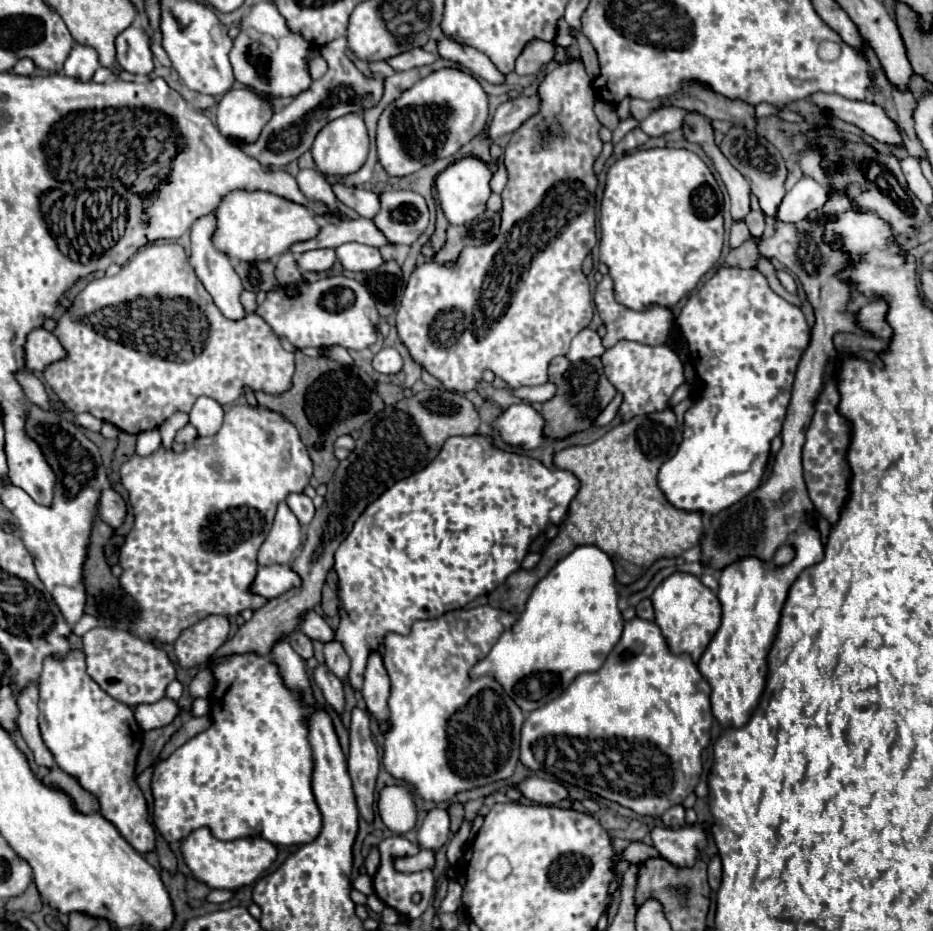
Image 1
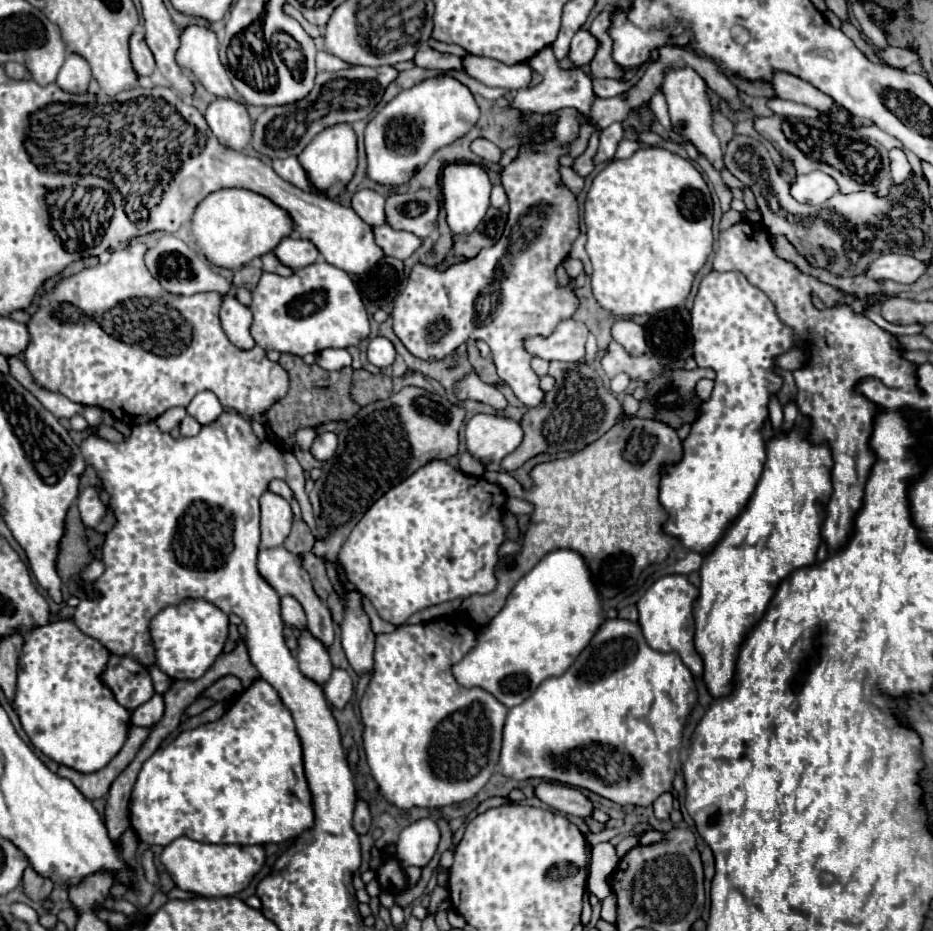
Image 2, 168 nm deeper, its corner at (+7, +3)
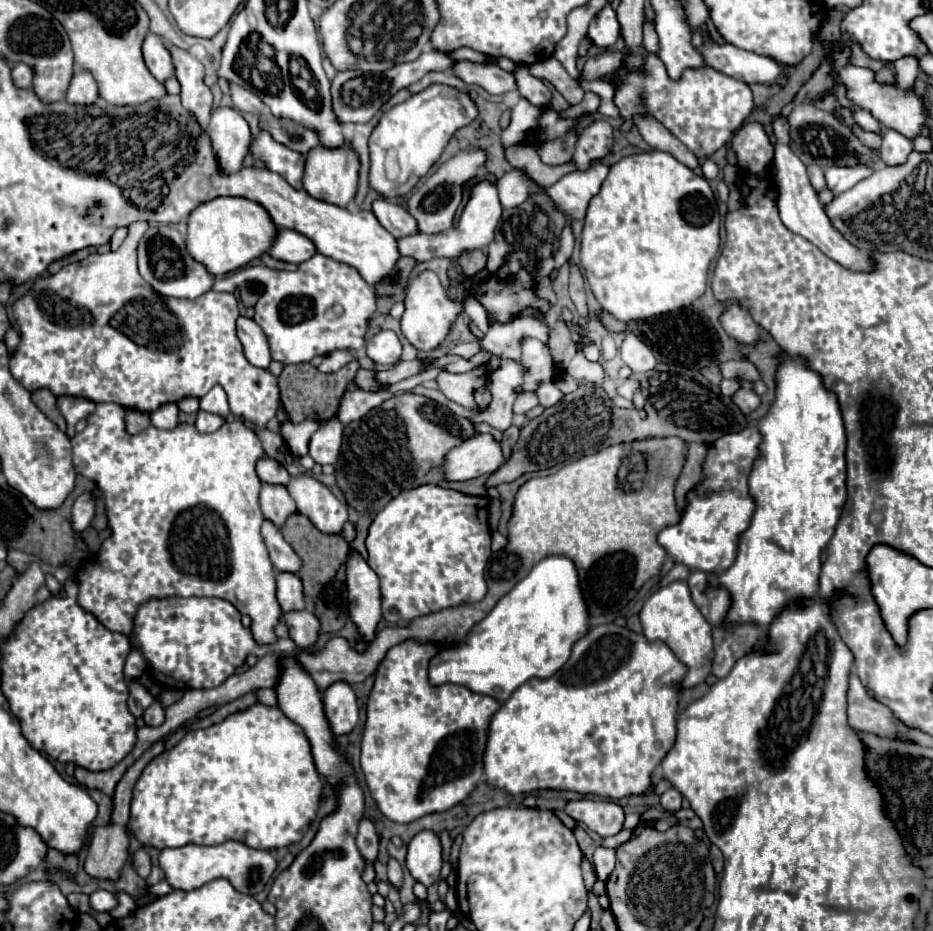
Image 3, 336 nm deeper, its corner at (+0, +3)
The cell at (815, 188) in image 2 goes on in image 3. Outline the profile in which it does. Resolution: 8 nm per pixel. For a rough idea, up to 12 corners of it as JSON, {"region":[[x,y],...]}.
{"region":[[866,164],[832,166],[826,184],[842,194],[868,178],[874,168]]}

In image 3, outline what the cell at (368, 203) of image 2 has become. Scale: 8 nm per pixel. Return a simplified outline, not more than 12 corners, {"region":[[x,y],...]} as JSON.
{"region":[[378,198],[372,206],[380,224],[394,236],[418,234],[406,208]]}

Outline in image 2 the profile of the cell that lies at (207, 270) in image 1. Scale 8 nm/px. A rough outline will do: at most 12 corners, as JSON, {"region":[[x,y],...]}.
{"region":[[223,296],[221,326],[239,348],[253,348],[251,310]]}

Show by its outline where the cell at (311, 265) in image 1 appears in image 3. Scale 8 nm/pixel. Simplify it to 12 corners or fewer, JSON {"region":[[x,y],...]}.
{"region":[[278,228],[270,246],[276,260],[300,264],[316,246],[300,232]]}

